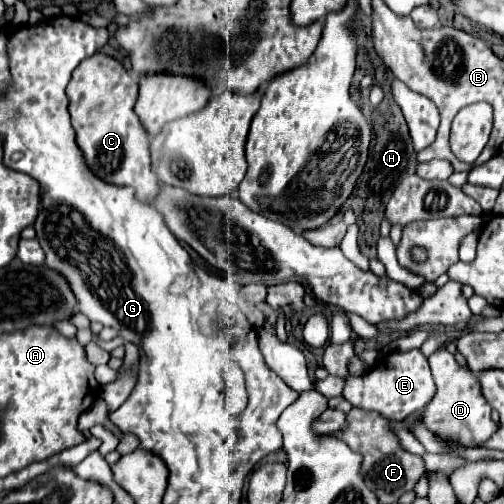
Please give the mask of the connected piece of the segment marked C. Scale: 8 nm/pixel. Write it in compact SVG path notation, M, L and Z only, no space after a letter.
M94 54L74 70L68 84L72 128L76 130L76 142L84 152L90 170L118 186L132 186L136 198L150 204L160 190L160 180L150 168L150 136L142 130L142 122L134 114L134 102L138 96L138 84L128 70L106 54Z

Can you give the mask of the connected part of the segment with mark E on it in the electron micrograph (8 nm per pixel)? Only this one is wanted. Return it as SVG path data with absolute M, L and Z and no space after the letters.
M414 348L408 352L392 352L384 356L384 360L378 366L370 368L364 376L348 378L342 396L352 406L374 410L386 418L402 422L406 416L420 412L422 406L426 406L428 400L434 396L434 392L436 392L436 386L430 374L428 360L418 348Z

